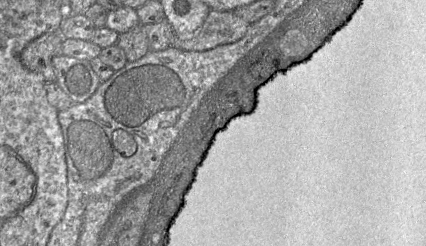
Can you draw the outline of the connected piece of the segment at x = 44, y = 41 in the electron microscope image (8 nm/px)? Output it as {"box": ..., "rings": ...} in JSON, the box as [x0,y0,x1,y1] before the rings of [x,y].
{"box":[18,32,64,82],"rings":[[[59,32],[47,33],[30,42],[18,55],[25,68],[42,75],[46,82],[56,82],[52,59],[62,54],[64,37]]]}

